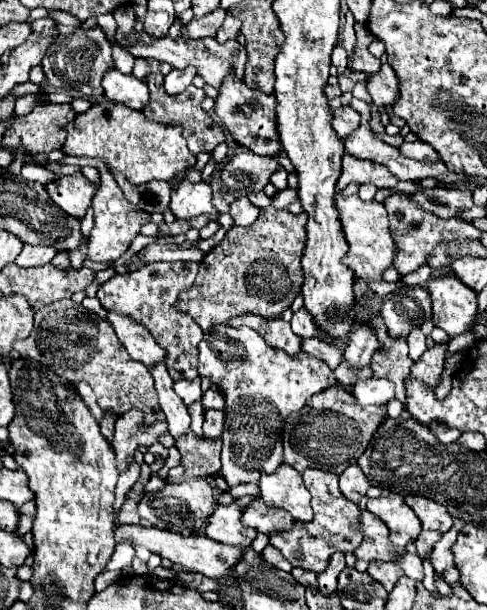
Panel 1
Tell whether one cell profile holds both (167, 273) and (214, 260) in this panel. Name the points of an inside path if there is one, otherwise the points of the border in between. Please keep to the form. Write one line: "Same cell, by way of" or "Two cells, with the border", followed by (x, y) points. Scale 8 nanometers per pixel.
Two cells, with the border (199, 263), (195, 284), (188, 291), (184, 290), (179, 295), (177, 307), (180, 312), (188, 313), (203, 331)

